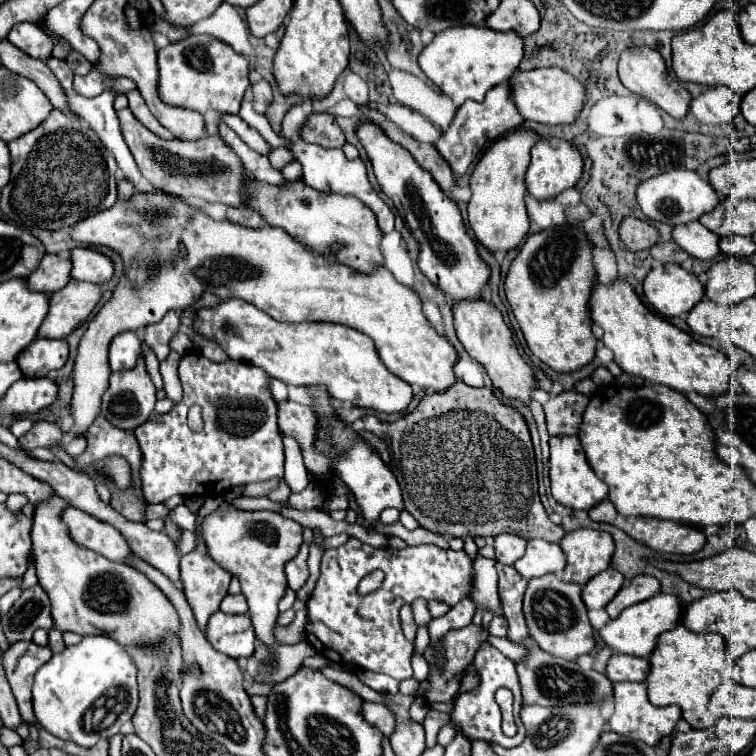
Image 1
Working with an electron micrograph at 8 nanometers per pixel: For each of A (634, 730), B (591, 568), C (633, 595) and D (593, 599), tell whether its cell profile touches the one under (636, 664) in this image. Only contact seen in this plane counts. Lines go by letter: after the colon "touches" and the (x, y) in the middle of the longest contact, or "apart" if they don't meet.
A: touches (629, 681)
B: apart
C: apart
D: apart

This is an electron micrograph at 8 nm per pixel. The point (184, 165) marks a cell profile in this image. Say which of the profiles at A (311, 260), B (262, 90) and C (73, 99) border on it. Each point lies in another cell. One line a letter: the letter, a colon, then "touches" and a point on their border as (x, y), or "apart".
A: touches (167, 193)
B: apart
C: touches (128, 146)

